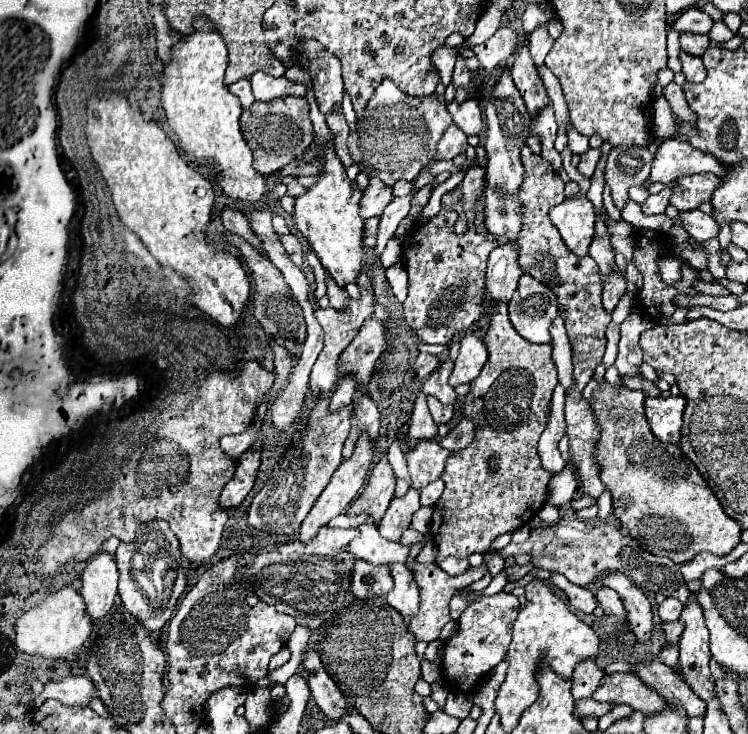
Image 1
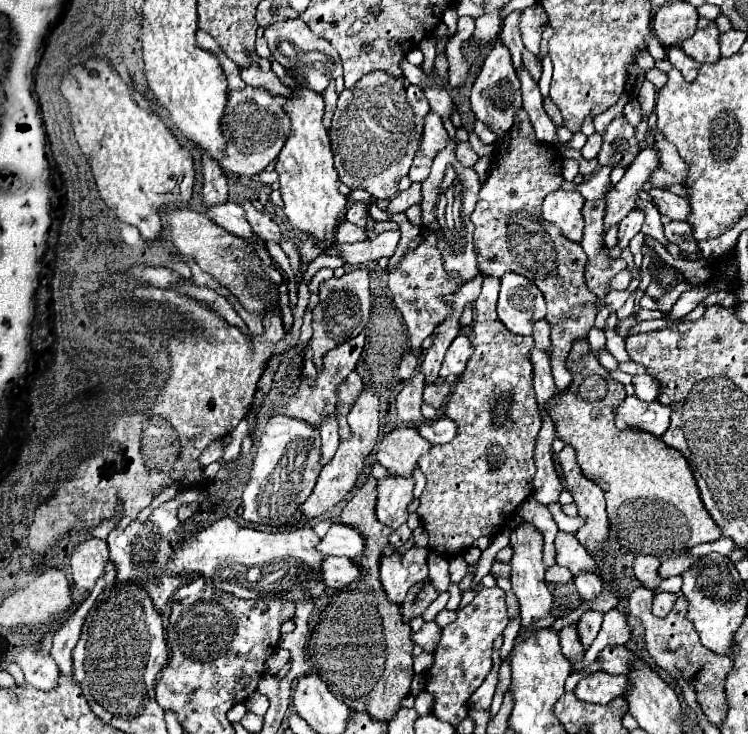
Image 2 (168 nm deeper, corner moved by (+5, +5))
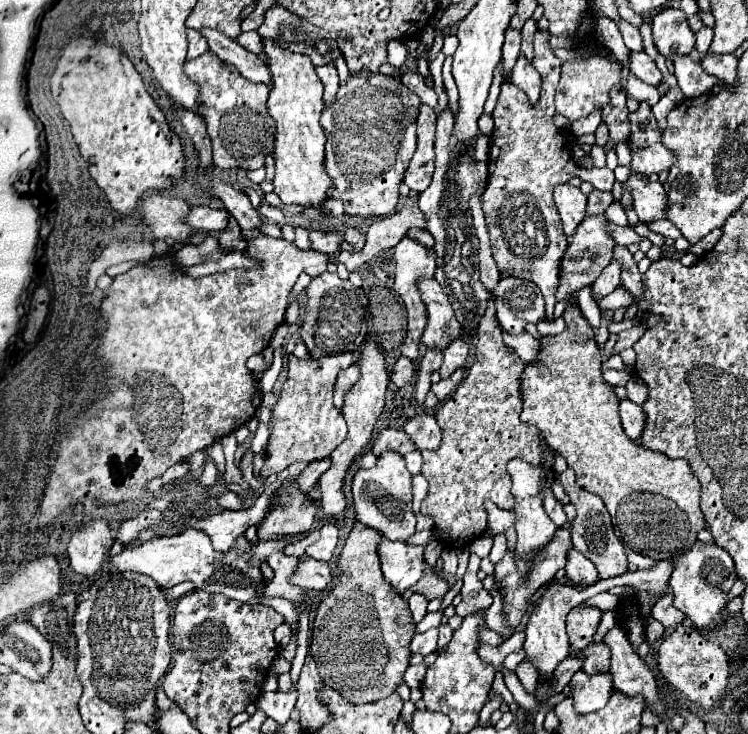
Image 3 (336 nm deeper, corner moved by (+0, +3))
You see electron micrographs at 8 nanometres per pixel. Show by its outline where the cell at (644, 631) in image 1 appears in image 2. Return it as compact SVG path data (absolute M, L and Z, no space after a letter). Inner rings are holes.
M558 532L556 540L556 564L566 566L572 574L578 574L582 570L596 570L602 572L596 564L596 560L586 552L586 548L576 540L574 534L568 532Z

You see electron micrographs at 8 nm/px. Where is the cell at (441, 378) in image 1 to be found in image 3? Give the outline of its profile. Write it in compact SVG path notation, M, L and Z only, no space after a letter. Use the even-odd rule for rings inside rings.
M421 280L421 298L429 312L429 322L421 336L421 342L431 350L445 350L449 342L463 334L463 324L457 322L449 296L441 290L437 280Z

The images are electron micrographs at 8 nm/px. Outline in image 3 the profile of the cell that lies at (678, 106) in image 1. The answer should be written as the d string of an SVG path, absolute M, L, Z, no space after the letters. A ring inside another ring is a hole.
M631 52L631 72L653 86L657 86L663 80L657 64L645 52Z

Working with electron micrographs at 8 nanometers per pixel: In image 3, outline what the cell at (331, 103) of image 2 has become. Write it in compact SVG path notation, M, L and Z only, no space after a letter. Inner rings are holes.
M327 64L327 66L319 66L317 68L317 76L321 78L323 86L325 86L325 106L331 106L331 102L335 102L335 96L337 96L337 90L339 90L339 76L337 76L337 70L333 64Z

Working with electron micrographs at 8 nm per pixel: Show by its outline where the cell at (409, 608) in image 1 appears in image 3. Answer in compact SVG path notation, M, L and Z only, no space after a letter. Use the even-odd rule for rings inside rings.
M383 538L379 542L379 558L385 580L393 586L393 590L401 596L425 576L433 574L433 566L429 566L423 558L423 546L411 546L407 542L391 542Z

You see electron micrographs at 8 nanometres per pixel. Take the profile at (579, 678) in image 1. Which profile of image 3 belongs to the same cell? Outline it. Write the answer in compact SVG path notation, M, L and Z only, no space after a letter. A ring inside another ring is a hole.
M577 606L569 612L567 616L567 634L571 640L571 648L583 650L589 646L589 640L593 632L597 630L601 610L599 608L589 608L589 606Z

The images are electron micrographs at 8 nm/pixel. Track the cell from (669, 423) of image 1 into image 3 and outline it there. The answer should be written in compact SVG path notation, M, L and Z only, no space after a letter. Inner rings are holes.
M621 400L619 414L621 414L621 424L623 424L625 434L631 440L639 442L641 440L641 434L643 434L643 428L647 424L647 418L645 418L643 408L637 406L637 404L633 404L631 400Z

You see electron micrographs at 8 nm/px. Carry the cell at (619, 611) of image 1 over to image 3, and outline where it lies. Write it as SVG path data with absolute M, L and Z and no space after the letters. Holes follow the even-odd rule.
M575 548L569 552L569 564L565 566L565 572L567 578L573 582L573 586L577 588L587 588L599 580L595 564Z

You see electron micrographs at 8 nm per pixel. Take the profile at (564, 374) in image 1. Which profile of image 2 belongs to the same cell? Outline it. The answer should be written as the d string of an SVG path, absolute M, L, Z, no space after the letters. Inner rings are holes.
M538 320L538 322L534 324L532 338L534 338L534 344L536 344L536 348L540 348L540 346L546 346L546 350L550 352L550 324L548 324L546 320Z

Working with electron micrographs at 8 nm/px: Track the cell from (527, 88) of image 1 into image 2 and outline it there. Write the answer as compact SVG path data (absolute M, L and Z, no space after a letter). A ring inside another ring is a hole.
M510 12L510 14L504 18L502 32L500 32L500 40L502 40L502 42L508 46L508 50L512 52L514 68L520 68L520 66L522 66L522 50L524 50L518 24L520 24L520 12Z

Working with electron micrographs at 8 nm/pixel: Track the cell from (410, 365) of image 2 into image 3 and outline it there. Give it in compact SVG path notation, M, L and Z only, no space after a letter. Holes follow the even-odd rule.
M401 356L401 358L397 360L397 364L395 364L393 372L391 372L391 382L393 382L397 388L401 388L401 386L405 386L405 384L413 378L413 374L415 374L413 360L409 360L409 358Z

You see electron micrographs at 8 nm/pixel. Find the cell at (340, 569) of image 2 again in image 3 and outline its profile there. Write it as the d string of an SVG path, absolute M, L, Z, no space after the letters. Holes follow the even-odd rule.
M309 556L299 558L297 572L293 574L293 582L307 590L327 590L335 584L337 576L333 574L333 568L329 562L313 560Z

